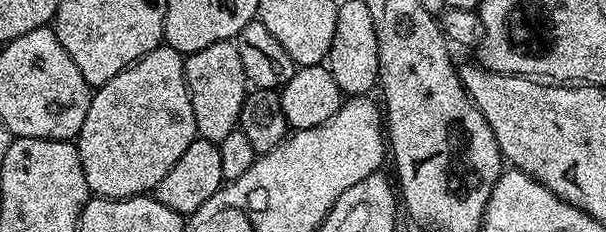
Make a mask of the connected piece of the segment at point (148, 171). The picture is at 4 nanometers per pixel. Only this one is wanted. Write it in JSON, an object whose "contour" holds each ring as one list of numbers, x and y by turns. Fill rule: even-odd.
{"contour":[[163,44,91,93,88,116,84,116,76,145,91,195,99,198,137,198,154,191,156,184,172,172,176,160,184,156,188,144,192,144,197,137,196,116,192,116,192,100,186,87,184,56]]}

